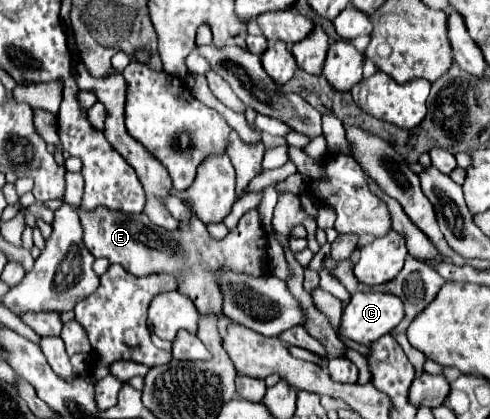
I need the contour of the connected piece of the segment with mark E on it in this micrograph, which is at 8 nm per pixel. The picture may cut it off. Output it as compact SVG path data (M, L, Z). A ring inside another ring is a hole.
M79 207L79 219L81 219L81 225L83 225L83 243L85 247L91 251L93 257L105 257L109 259L111 263L119 263L121 267L125 267L129 273L133 275L151 275L151 273L171 273L177 277L177 289L185 291L187 297L191 301L195 301L199 313L215 313L217 317L223 317L221 313L221 293L219 293L219 283L215 281L215 275L213 271L217 271L219 267L227 267L227 269L233 269L233 271L247 271L249 275L255 275L255 277L261 277L265 273L265 261L267 261L265 231L259 223L259 217L257 217L257 209L251 209L247 211L237 229L231 229L229 235L222 241L216 241L212 237L209 237L205 225L191 213L191 221L187 225L181 225L181 229L177 233L171 233L171 231L165 231L165 229L159 229L157 225L153 225L149 221L149 217L145 217L145 213L137 213L137 215L125 215L125 213L117 213L117 211L111 211L111 209L105 209L105 207L97 207L93 211L85 211Z

